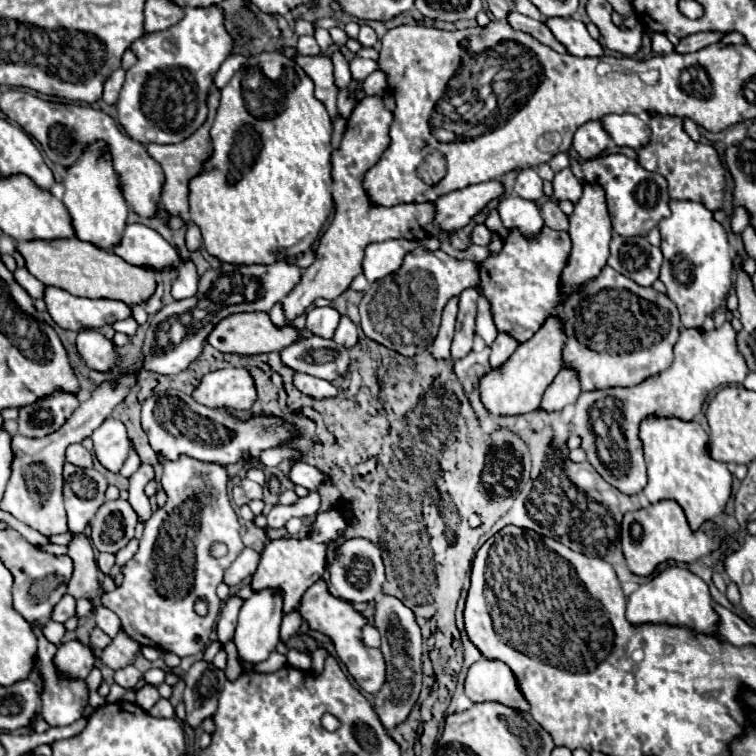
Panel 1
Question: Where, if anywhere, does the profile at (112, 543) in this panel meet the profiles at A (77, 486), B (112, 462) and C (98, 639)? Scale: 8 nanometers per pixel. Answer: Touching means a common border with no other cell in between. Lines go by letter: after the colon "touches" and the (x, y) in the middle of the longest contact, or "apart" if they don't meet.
A: touches (96, 511)
B: apart
C: apart

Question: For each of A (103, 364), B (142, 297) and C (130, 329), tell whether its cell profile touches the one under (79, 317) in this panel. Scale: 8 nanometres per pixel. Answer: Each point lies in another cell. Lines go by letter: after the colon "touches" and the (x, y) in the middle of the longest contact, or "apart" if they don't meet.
A: touches (88, 328)
B: touches (88, 297)
C: touches (121, 320)

